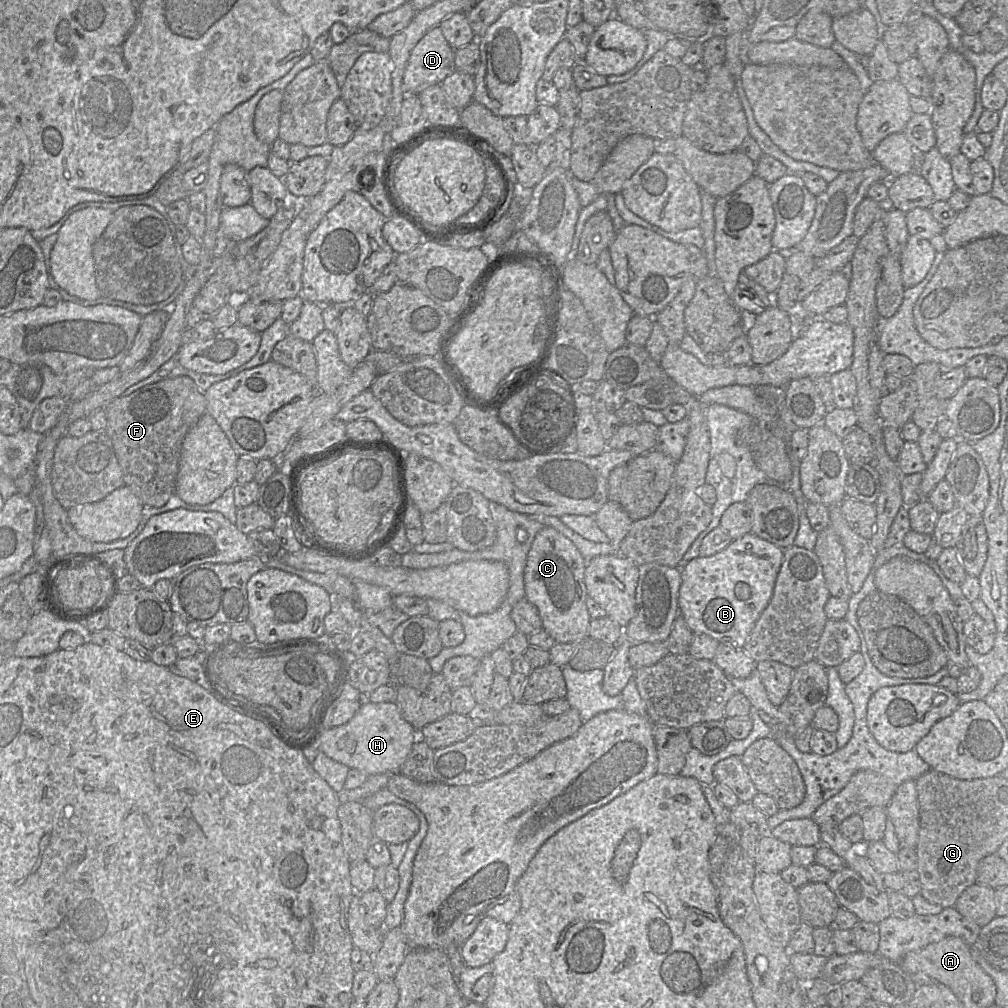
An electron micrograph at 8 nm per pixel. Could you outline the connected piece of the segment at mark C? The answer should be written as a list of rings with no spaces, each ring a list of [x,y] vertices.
[[[550,526],[535,536],[524,570],[525,598],[539,612],[543,629],[556,643],[580,642],[589,637],[591,617],[587,608],[586,559],[576,545]]]

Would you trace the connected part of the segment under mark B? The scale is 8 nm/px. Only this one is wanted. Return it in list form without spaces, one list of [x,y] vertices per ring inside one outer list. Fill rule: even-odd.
[[[748,533],[712,556],[698,556],[684,562],[681,568],[679,614],[694,634],[707,634],[719,643],[743,649],[772,599],[783,559],[782,548]]]

